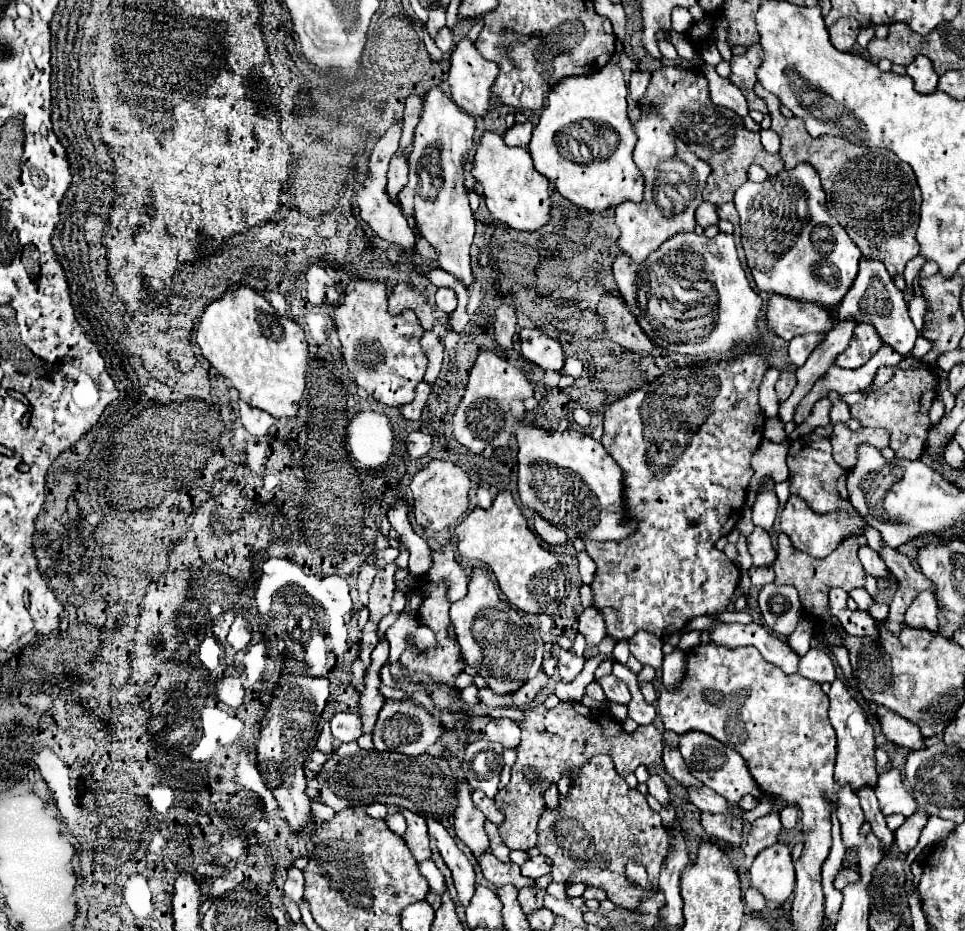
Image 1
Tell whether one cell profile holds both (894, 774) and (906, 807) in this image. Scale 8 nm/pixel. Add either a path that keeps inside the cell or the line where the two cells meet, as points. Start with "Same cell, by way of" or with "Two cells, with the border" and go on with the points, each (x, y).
Same cell, by way of (890, 791)

